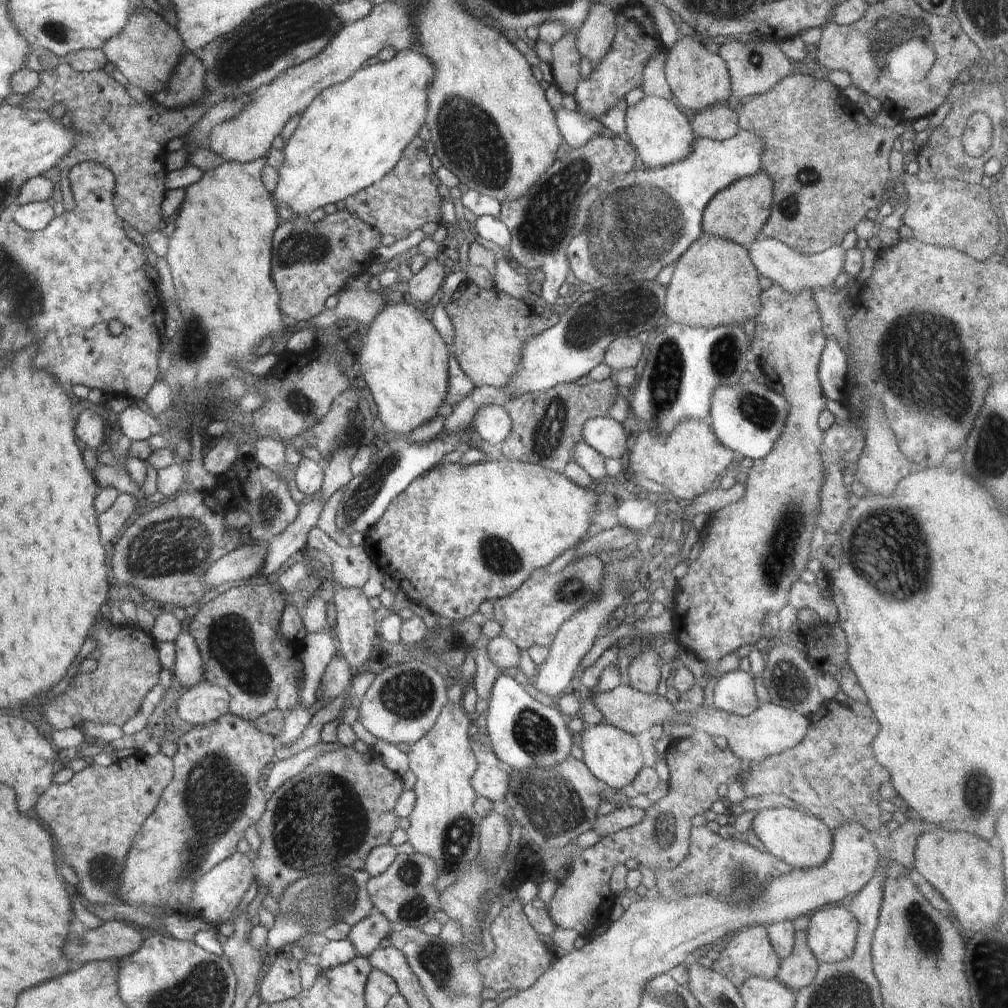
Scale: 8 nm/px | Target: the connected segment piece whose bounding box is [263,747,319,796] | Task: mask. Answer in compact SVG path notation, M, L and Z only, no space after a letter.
M308 747L298 754L290 756L290 758L279 761L275 760L263 773L263 778L266 781L266 794L270 796L275 790L278 790L286 780L290 780L290 778L294 778L294 776L300 774L300 771L304 770L308 764L312 764L318 755L314 747Z

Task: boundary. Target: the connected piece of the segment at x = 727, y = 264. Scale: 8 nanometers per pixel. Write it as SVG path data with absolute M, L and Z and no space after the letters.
M703 233L677 260L665 294L665 318L686 326L734 326L755 319L763 291L748 249L735 242Z

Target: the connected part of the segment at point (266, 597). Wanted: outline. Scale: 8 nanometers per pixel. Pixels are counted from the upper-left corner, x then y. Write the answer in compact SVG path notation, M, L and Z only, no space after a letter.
M274 578L269 583L248 584L222 592L206 602L190 620L190 636L194 638L204 664L204 679L230 694L229 711L246 722L255 721L270 710L289 712L300 700L302 664L300 651L295 651L278 634L286 594Z

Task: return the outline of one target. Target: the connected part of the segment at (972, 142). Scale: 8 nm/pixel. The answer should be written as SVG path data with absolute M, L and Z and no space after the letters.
M987 113L972 114L968 118L961 141L963 150L968 156L972 158L982 156L992 142L992 123L989 115Z

